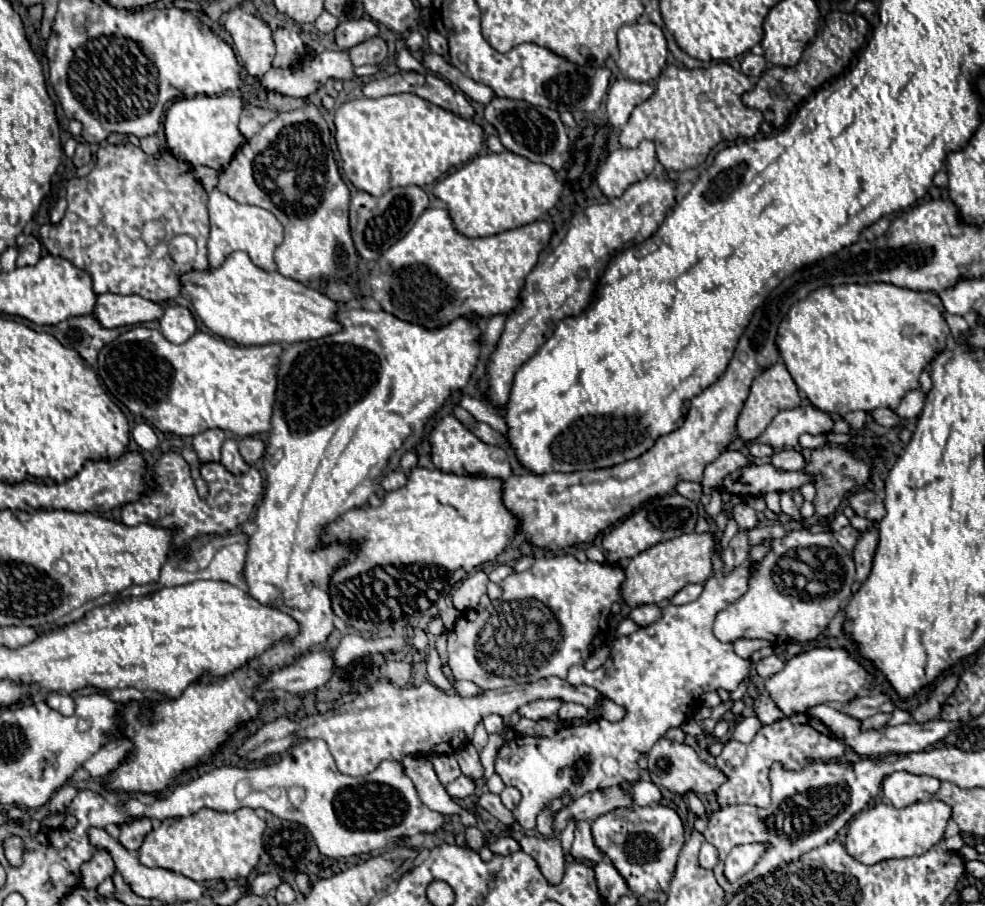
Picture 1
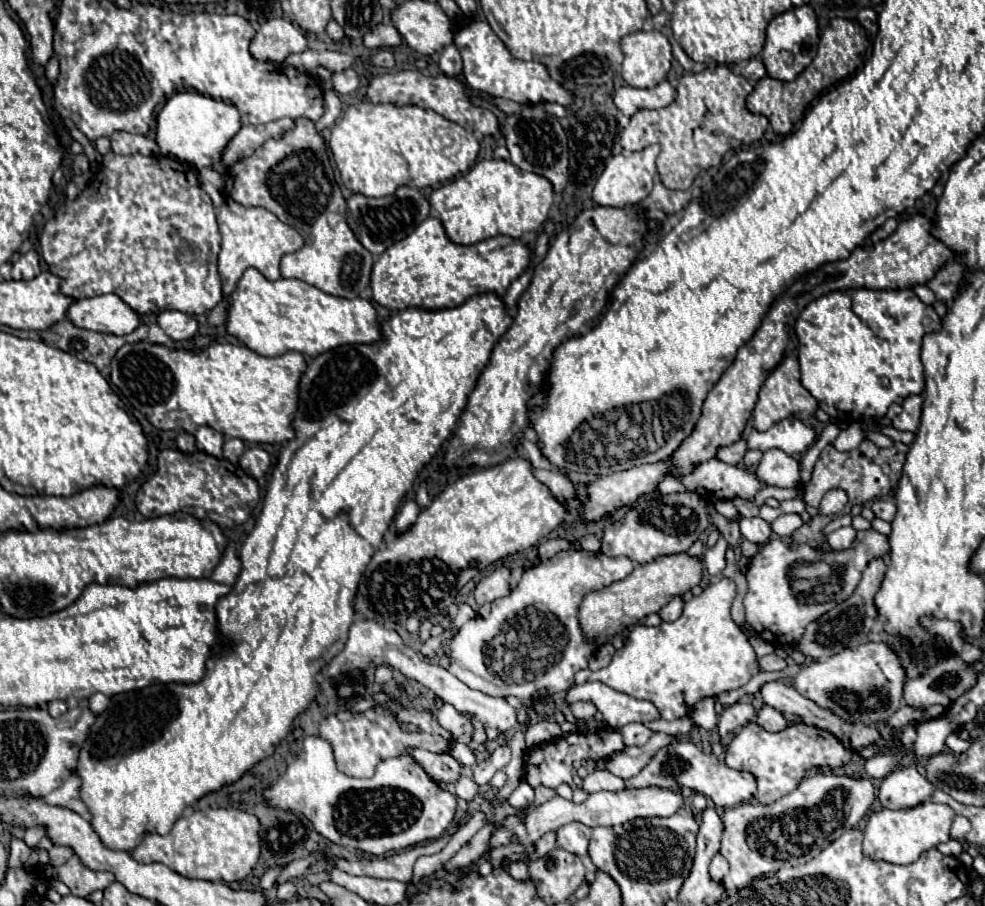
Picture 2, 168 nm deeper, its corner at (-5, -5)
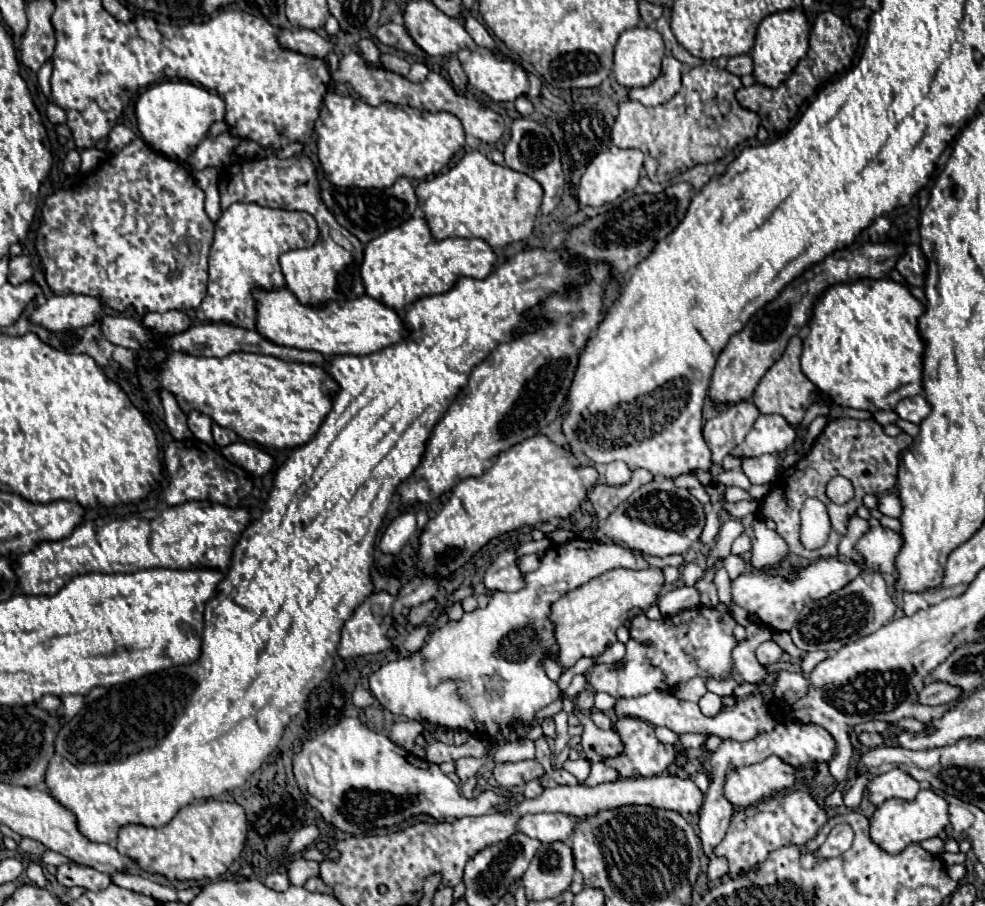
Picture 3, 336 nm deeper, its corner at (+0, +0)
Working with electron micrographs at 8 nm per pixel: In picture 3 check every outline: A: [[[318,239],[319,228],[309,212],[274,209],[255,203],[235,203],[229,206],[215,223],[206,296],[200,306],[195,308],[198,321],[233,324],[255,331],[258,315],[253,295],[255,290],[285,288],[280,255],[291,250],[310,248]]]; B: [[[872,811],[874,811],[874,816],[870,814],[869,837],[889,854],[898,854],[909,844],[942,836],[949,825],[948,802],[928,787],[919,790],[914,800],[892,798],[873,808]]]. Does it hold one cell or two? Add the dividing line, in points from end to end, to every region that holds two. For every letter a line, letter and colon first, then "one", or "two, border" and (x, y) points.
A: one
B: one

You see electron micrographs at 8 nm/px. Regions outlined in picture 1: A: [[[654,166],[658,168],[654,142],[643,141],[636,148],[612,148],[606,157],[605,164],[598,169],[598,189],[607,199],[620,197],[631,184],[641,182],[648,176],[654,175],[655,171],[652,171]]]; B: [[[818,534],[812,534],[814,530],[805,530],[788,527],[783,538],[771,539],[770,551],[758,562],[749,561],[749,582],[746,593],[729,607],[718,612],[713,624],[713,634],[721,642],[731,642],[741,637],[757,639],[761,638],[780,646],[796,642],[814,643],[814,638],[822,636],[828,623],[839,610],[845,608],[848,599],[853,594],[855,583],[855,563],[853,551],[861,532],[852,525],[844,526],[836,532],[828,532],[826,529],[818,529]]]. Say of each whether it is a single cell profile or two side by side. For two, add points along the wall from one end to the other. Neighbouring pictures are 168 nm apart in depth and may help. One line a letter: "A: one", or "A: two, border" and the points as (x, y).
A: one
B: one

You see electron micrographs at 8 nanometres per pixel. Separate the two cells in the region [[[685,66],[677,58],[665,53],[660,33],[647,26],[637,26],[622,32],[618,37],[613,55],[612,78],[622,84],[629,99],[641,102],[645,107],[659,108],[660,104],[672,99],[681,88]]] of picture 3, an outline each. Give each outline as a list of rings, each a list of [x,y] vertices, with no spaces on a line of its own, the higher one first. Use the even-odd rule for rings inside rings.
[[[637,26],[622,32],[618,37],[613,55],[612,78],[622,84],[627,91],[631,88],[652,84],[661,73],[661,63],[665,57],[665,45],[660,33],[647,26]]]
[[[665,55],[661,63],[661,73],[652,84],[627,90],[629,99],[641,102],[645,107],[659,108],[660,104],[672,99],[681,88],[681,79],[685,66],[672,55]]]

